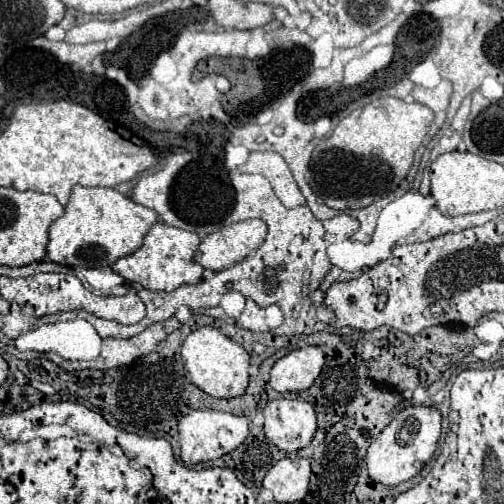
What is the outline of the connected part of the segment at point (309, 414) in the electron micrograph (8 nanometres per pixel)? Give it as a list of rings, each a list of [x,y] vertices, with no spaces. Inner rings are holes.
[[[279,398],[271,400],[265,414],[265,436],[283,452],[291,454],[305,446],[315,436],[317,418],[315,410],[307,400]]]

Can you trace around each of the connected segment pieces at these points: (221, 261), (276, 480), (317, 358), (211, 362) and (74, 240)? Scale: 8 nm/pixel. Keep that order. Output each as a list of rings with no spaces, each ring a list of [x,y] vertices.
[[[259,218],[225,226],[201,240],[199,250],[195,252],[195,262],[215,272],[225,270],[257,250],[265,236],[267,224]]]
[[[285,456],[267,472],[263,486],[273,492],[277,502],[299,502],[307,494],[309,476],[309,460],[299,456]]]
[[[305,346],[279,358],[271,368],[271,388],[277,392],[299,392],[313,386],[321,374],[325,354],[319,346]]]
[[[211,326],[197,328],[191,332],[181,348],[181,356],[185,362],[185,368],[191,376],[191,382],[207,392],[213,398],[233,398],[233,396],[243,396],[247,390],[249,382],[249,354],[233,340],[223,336],[219,330]]]
[[[75,186],[65,206],[65,214],[51,224],[47,256],[71,268],[103,268],[141,248],[145,234],[159,222],[159,214],[151,208],[135,204],[115,188]]]

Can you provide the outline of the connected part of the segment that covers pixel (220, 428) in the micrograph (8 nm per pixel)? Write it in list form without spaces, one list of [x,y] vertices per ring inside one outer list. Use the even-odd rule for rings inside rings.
[[[193,410],[179,422],[179,442],[181,442],[181,460],[185,464],[199,464],[217,460],[223,454],[233,452],[249,434],[249,420],[243,416],[233,416],[219,410]]]

